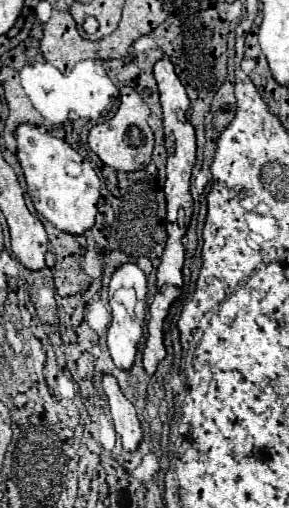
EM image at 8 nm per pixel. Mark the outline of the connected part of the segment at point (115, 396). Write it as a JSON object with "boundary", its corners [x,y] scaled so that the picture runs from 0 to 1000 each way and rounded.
{"boundary":[[[360,736],[353,740],[353,764],[360,764],[360,776],[374,783],[394,843],[401,843],[408,858],[422,862],[429,886],[471,886],[471,878],[491,866],[491,843],[484,843],[484,827],[471,819],[464,795],[422,776],[394,740]]]}

